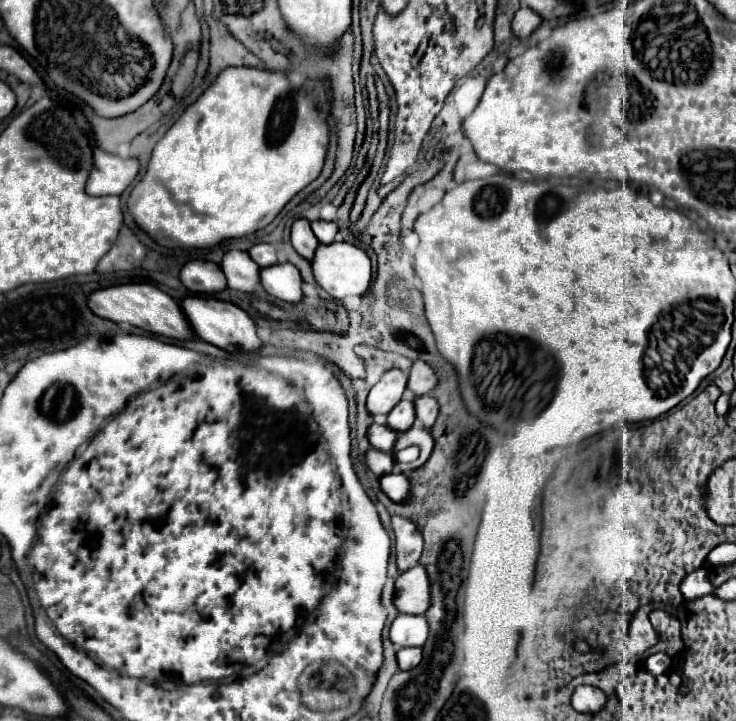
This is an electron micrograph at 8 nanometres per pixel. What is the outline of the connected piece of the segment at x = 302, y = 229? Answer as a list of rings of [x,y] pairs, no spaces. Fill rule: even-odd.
[[[297,219],[291,227],[291,245],[295,247],[295,251],[305,257],[307,261],[311,261],[319,241],[317,237],[313,235],[311,227],[309,227],[309,221],[307,219]]]

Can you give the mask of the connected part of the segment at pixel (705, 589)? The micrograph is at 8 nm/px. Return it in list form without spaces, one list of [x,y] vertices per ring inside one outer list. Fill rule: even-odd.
[[[697,569],[691,575],[687,575],[681,583],[681,593],[685,599],[701,597],[712,593],[714,586],[707,579],[707,569]]]

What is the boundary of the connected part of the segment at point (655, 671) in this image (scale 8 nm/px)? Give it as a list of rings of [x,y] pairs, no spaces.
[[[655,653],[655,655],[649,655],[645,659],[645,669],[655,677],[665,673],[669,669],[669,665],[671,665],[671,657],[665,655],[665,653]]]

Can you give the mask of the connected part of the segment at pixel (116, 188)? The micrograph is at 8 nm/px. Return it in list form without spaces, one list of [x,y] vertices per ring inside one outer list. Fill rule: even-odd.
[[[101,147],[93,151],[95,167],[87,181],[89,195],[121,195],[137,177],[139,161],[137,159],[121,159],[119,155],[105,153]]]

